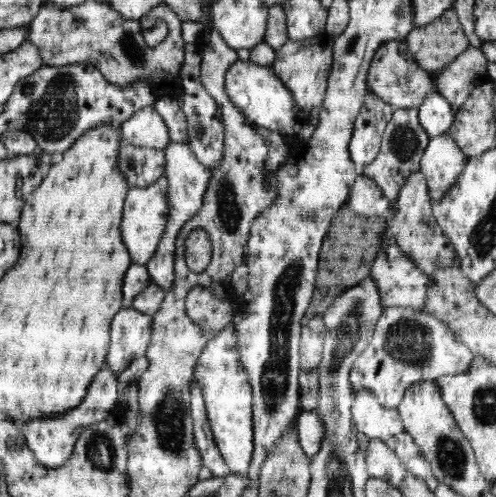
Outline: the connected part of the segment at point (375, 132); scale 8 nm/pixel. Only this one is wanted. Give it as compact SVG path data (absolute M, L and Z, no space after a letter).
M372 89L367 90L362 108L355 118L349 142L350 156L358 169L374 162L393 111Z

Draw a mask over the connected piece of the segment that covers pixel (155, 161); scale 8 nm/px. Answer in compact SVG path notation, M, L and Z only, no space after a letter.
M122 139L119 142L116 166L129 188L146 188L165 174L163 150L141 147Z

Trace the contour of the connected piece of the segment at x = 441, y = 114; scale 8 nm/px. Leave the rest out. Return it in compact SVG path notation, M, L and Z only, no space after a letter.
M438 92L430 93L418 106L418 118L430 138L445 134L455 119L452 105Z

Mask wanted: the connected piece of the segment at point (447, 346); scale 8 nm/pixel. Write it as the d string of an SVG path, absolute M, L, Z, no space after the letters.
M390 307L383 308L382 315L377 320L378 326L375 328L372 340L368 347L364 349L352 364L350 370L350 383L354 390L368 389L375 393L376 399L387 408L397 408L403 402L403 396L410 384L418 380L436 380L442 376L456 376L464 374L475 353L468 349L462 342L459 342L454 331L438 320L434 315L430 315L425 310L415 310L414 308Z

